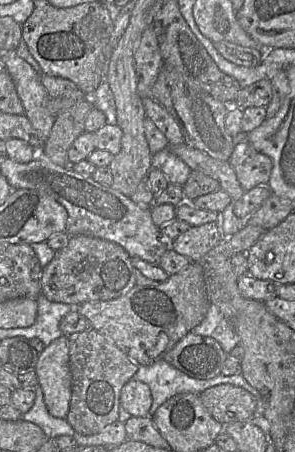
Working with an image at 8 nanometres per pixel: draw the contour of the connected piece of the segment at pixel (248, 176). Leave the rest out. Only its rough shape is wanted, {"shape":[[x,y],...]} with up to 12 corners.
{"shape":[[247,140],[229,163],[244,191],[268,184],[272,159]]}

